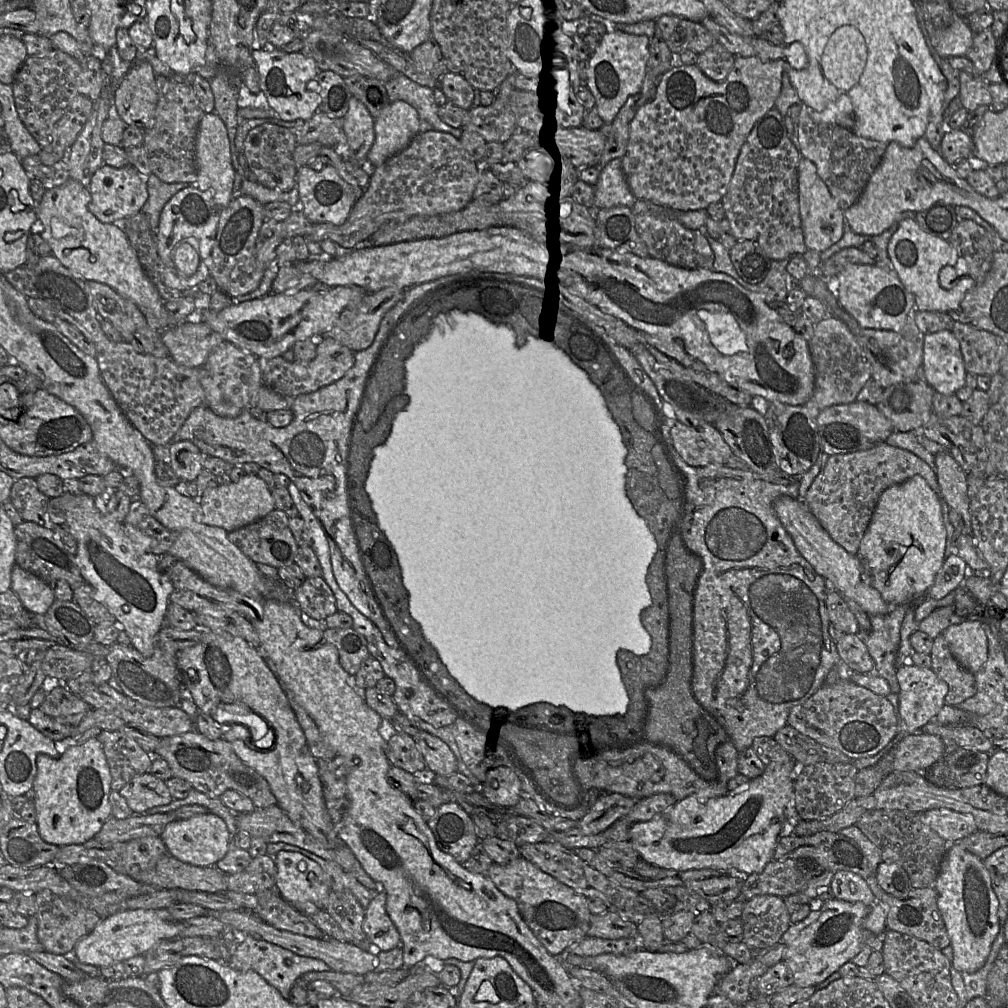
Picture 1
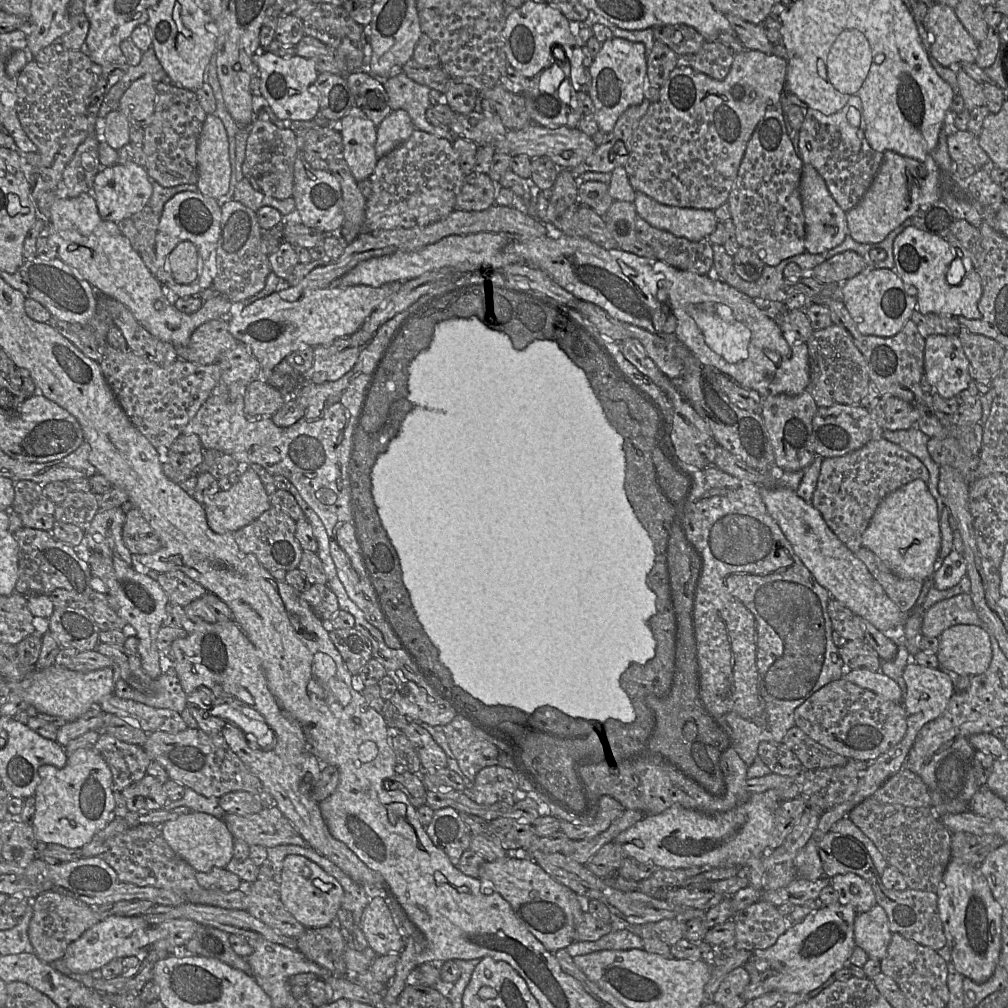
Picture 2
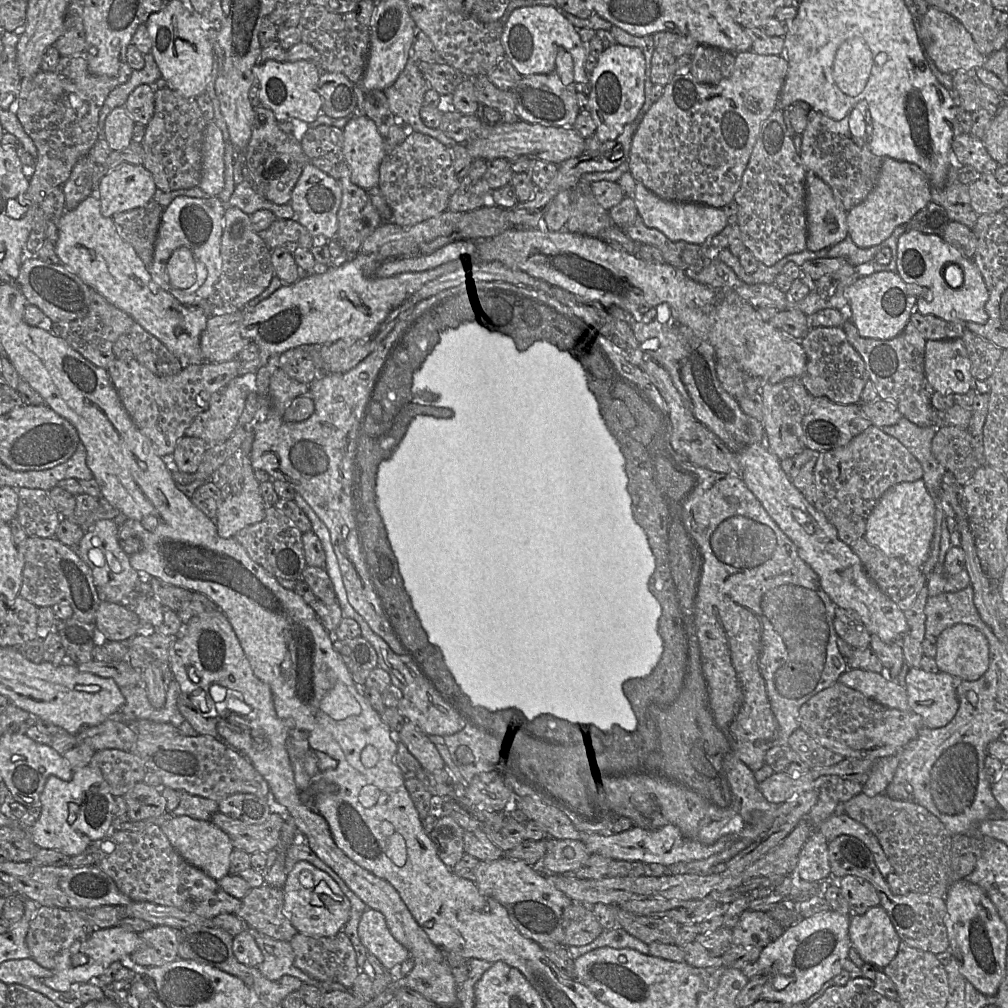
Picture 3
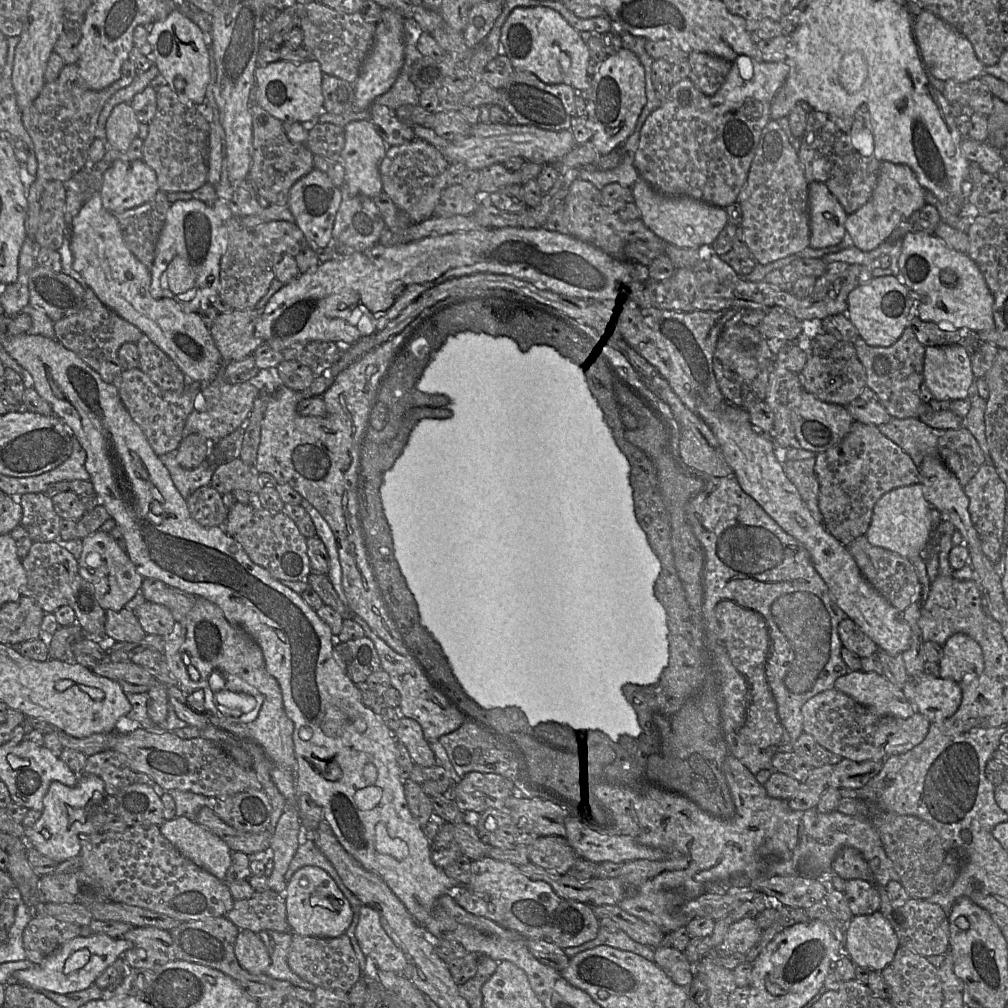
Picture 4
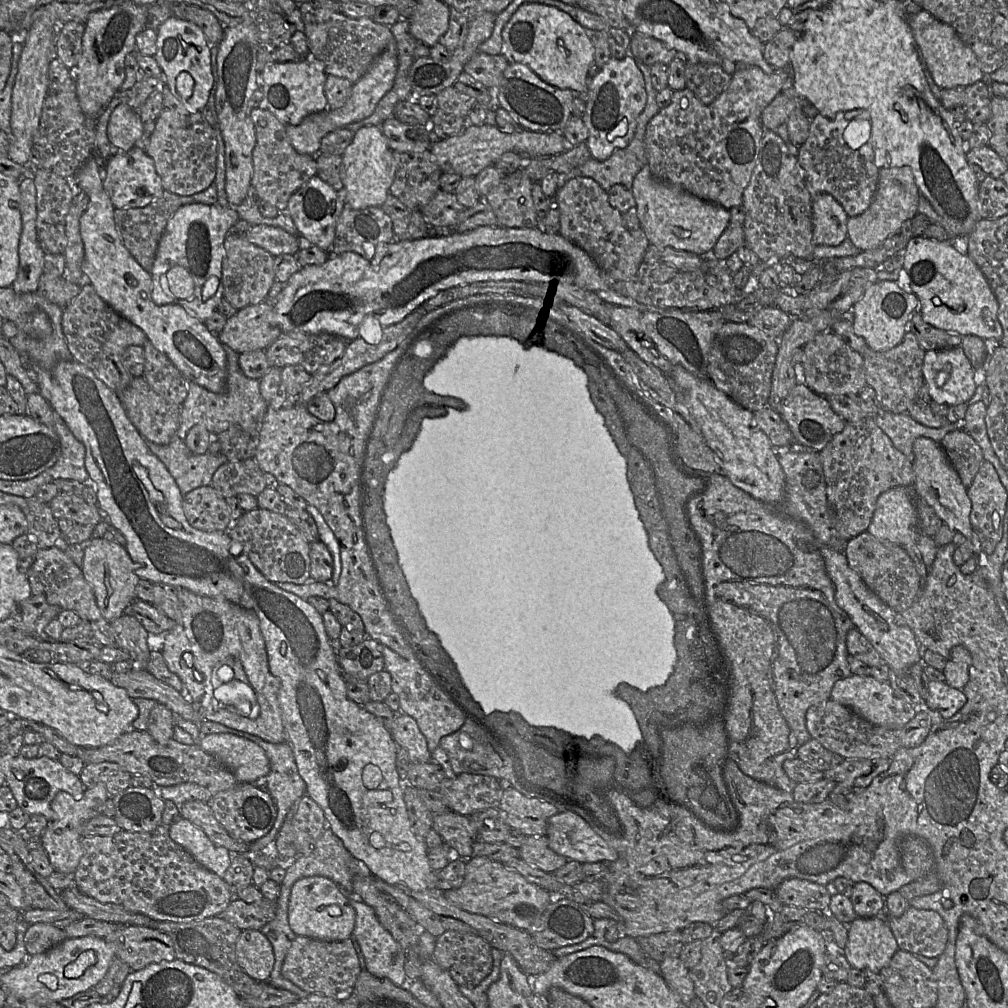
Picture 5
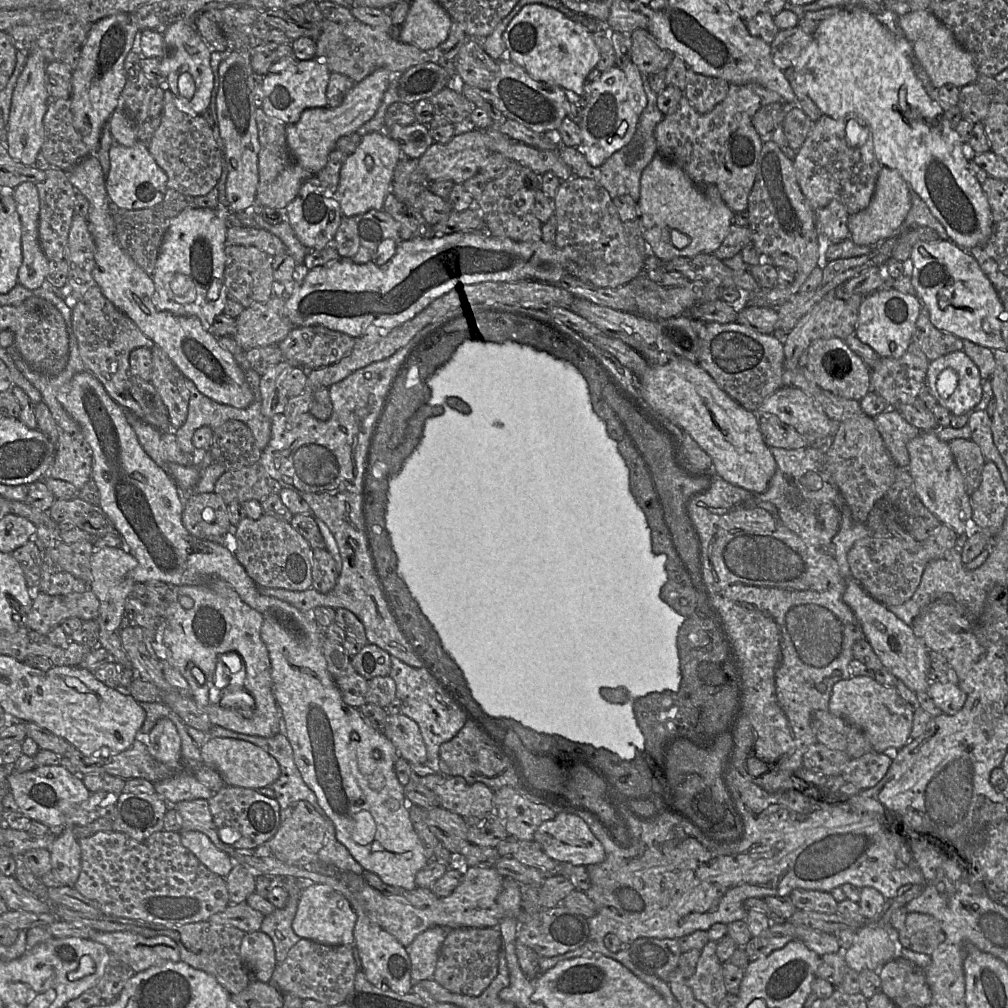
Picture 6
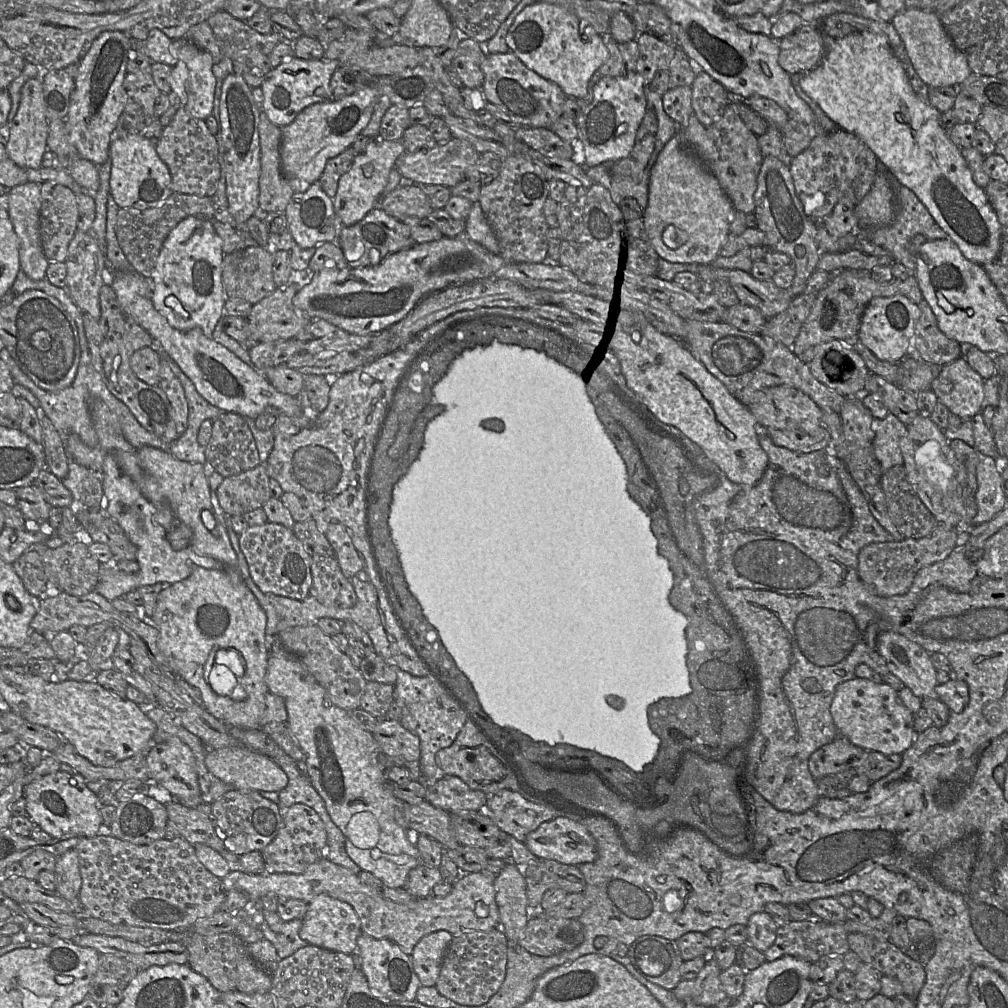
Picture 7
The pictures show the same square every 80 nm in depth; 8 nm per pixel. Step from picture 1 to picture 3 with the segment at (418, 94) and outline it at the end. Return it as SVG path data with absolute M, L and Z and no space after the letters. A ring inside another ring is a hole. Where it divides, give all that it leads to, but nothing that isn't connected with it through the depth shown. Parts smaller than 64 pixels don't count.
M411 54L396 81L384 91L389 108L398 121L408 128L433 137L452 152L456 142L439 128L427 127L421 120L420 109L424 105L425 92L430 88L419 69L419 61Z

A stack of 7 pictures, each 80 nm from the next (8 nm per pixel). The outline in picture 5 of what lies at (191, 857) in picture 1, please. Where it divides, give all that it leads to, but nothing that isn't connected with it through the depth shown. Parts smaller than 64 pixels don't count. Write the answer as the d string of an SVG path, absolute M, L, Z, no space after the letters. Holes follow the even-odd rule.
M185 818L168 828L170 838L200 865L223 878L231 863L231 852L215 845L205 832Z

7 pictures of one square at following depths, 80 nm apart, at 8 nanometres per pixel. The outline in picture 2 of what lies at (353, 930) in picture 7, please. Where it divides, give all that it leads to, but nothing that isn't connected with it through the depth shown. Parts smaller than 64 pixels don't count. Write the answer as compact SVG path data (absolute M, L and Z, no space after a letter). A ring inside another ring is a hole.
M287 855L280 872L280 897L285 909L305 928L335 924L343 900L343 888L320 866L301 855Z

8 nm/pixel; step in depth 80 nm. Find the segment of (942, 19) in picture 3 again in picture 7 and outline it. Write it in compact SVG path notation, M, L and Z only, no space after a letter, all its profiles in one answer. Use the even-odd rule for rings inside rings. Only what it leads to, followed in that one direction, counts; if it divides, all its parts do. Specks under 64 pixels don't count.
M906 8L892 20L905 52L918 75L929 87L959 86L971 70L966 55L954 45L935 11Z

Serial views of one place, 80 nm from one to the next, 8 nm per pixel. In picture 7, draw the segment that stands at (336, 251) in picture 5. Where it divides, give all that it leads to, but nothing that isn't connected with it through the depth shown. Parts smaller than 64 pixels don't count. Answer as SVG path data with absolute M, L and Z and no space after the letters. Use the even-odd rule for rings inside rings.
M375 207L354 225L342 226L336 243L343 251L349 267L379 265L388 254L408 249L415 244L411 238L409 227L389 216L379 207Z

